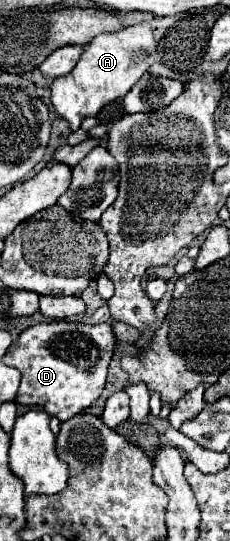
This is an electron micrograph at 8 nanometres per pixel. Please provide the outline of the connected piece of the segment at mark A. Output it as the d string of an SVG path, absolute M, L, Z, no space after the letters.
M147 23L125 27L117 33L105 33L95 37L83 51L75 69L63 77L53 79L51 83L51 103L57 117L67 119L71 131L81 127L85 117L95 117L107 103L121 99L129 89L149 71L155 61L155 39Z

